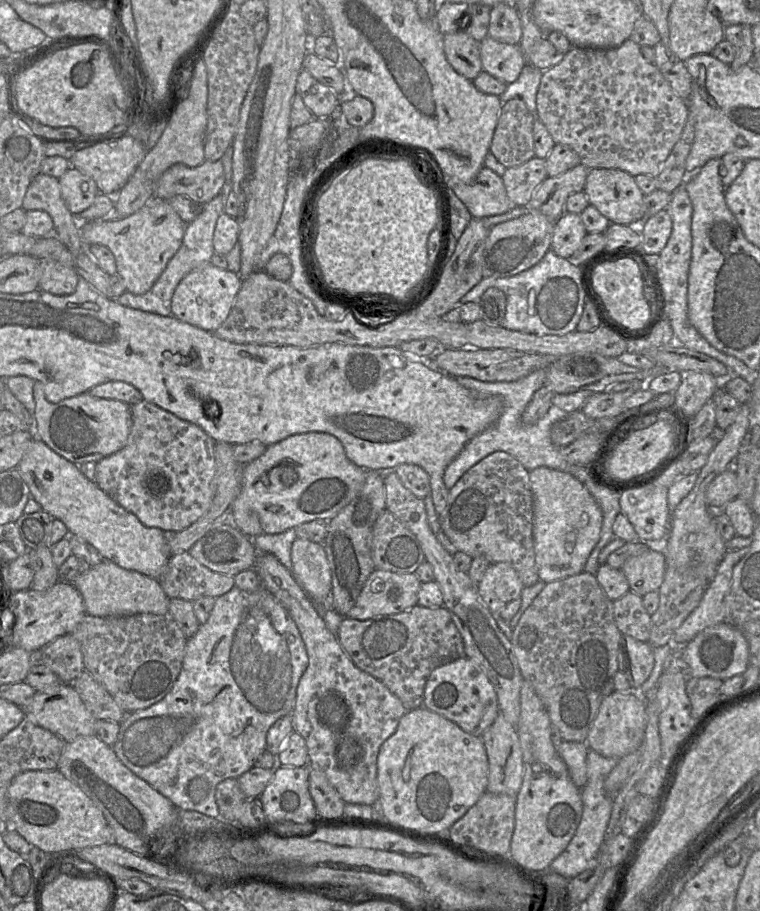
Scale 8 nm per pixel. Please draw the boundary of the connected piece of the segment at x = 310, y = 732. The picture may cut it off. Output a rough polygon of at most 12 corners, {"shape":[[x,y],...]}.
{"shape":[[292,572],[262,587],[308,654],[292,713],[346,803],[378,801],[377,757],[406,708],[359,669]]}

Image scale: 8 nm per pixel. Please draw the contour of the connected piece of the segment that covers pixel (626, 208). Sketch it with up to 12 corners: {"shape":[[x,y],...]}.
{"shape":[[619,169],[589,170],[584,187],[610,223],[645,220],[644,194]]}

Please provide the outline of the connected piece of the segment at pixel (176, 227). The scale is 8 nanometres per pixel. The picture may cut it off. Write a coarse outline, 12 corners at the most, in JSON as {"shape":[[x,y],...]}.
{"shape":[[168,201],[80,223],[126,291],[153,287],[186,225]]}

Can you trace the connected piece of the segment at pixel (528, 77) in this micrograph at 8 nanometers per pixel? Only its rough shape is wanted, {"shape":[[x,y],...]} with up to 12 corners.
{"shape":[[525,64],[518,79],[499,96],[501,103],[520,98],[536,115],[543,72]]}

